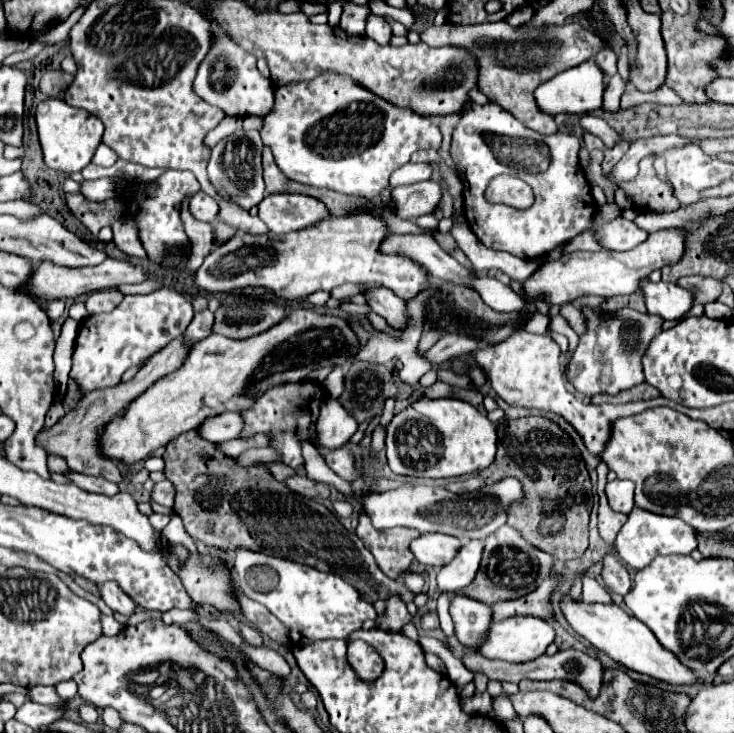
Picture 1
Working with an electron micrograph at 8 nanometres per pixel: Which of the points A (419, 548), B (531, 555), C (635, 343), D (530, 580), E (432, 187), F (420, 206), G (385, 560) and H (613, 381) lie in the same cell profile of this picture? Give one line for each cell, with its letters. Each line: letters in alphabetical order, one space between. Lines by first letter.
A
B D
C H
E F
G

